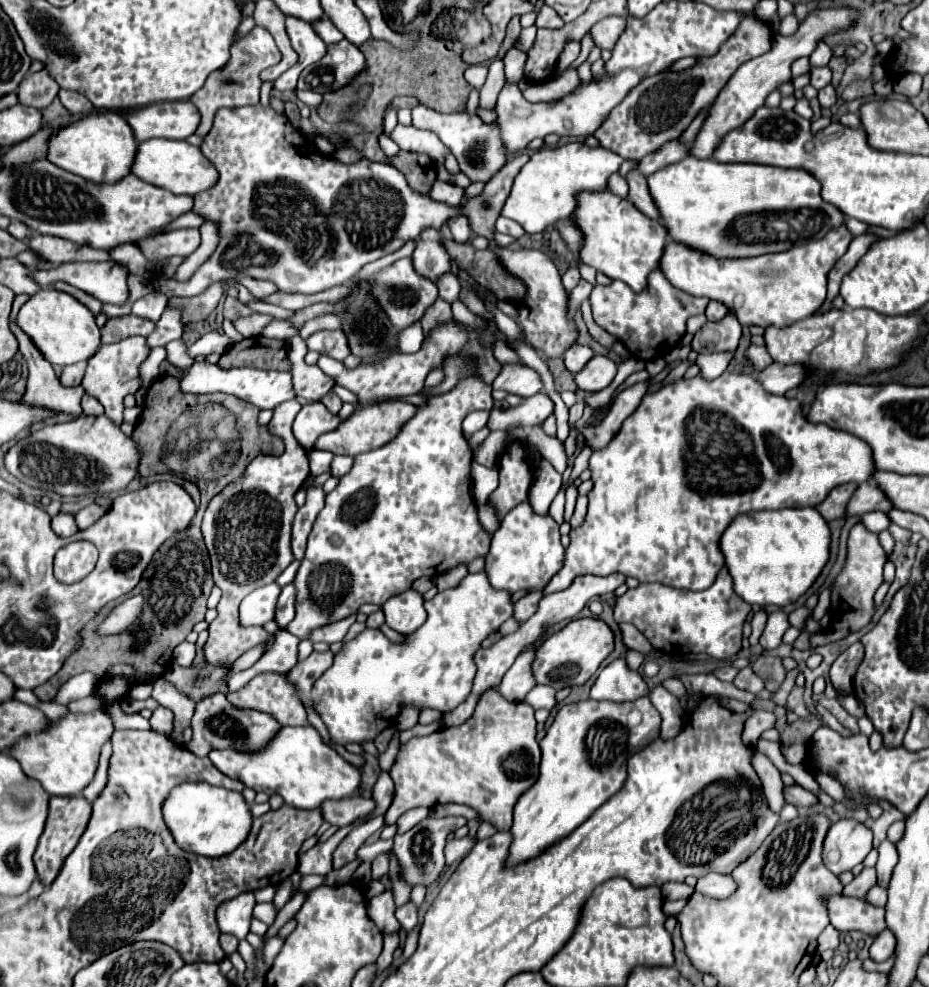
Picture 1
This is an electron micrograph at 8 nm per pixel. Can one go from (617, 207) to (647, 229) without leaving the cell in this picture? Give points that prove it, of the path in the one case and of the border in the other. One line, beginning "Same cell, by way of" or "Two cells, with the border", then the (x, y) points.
Same cell, by way of (621, 221)

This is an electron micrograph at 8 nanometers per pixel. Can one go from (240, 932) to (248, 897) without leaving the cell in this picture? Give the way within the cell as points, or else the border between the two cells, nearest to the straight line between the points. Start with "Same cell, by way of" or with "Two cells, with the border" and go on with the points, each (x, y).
Same cell, by way of (233, 916)

